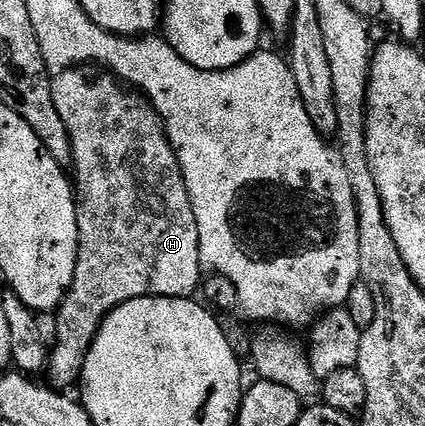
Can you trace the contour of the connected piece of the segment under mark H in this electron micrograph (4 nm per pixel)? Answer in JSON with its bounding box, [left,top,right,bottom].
[46,64,202,390]

